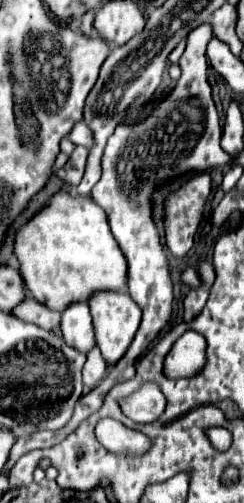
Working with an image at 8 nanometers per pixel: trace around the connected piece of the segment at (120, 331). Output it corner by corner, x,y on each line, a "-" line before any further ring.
96,291
86,301
90,305
92,321
94,321
94,333
96,333
96,345
102,351
102,357
108,365
114,365
130,347
136,329
140,325
140,307
132,301
128,293
122,291

